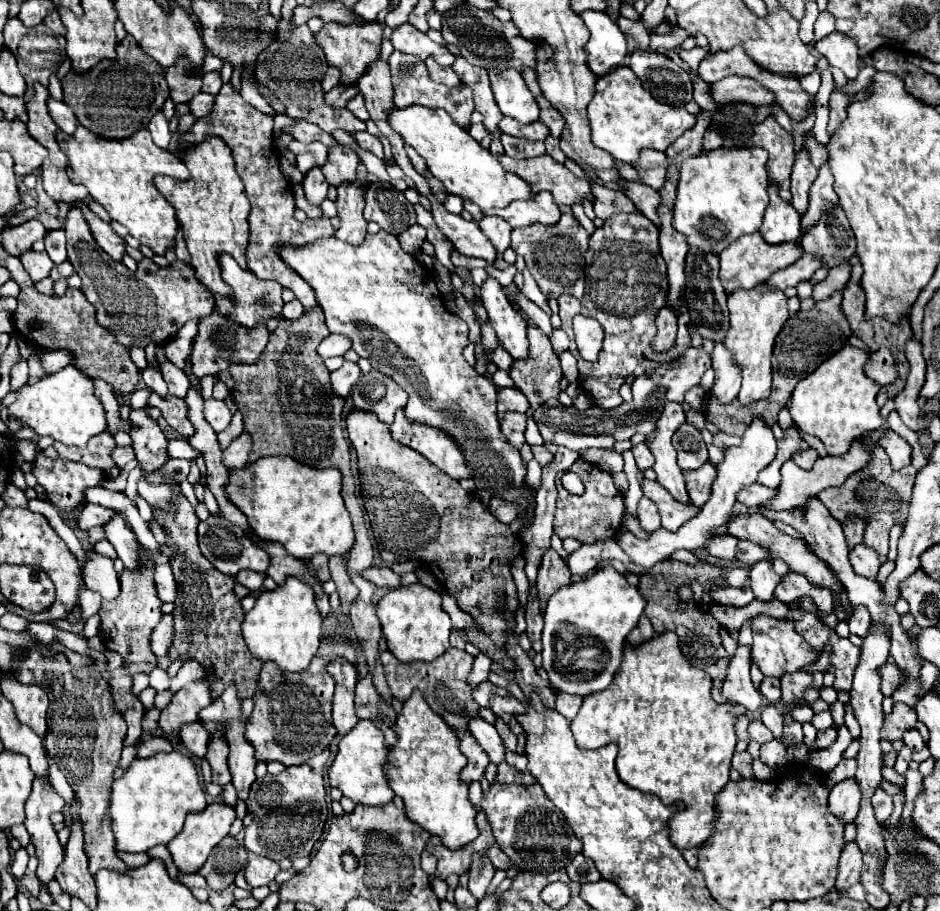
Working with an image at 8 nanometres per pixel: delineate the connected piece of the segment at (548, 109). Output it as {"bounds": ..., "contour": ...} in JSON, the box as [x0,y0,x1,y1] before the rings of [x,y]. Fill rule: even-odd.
{"bounds":[535,94,563,136],"contour":[[[543,94],[537,96],[535,100],[537,100],[539,108],[541,108],[541,116],[539,116],[539,120],[547,124],[547,128],[551,130],[553,136],[561,136],[561,132],[563,132],[563,118],[561,118],[561,114],[549,104],[549,100],[547,100]]]}

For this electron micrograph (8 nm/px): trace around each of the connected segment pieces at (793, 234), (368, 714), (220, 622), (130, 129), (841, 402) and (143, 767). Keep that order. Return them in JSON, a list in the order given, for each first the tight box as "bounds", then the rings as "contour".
[{"bounds":[759,182,801,244],"contour":[[[775,182],[769,184],[769,206],[759,232],[769,244],[797,240],[801,232],[801,214],[791,206],[791,202],[779,196]]]},{"bounds":[355,672,395,746],"contour":[[[367,672],[365,678],[361,678],[357,682],[357,694],[355,694],[355,708],[357,708],[357,714],[361,718],[369,718],[373,720],[385,734],[385,744],[387,746],[393,746],[395,742],[395,734],[391,732],[391,726],[381,718],[379,712],[383,712],[387,718],[395,718],[395,710],[391,706],[387,706],[387,702],[383,698],[379,698],[379,692],[377,688],[373,686],[373,680],[371,680],[371,674]]]},{"bounds":[153,494,263,698],"contour":[[[175,494],[177,512],[175,514],[163,514],[153,508],[153,516],[159,520],[167,534],[167,546],[175,550],[177,560],[171,560],[171,568],[177,580],[179,596],[175,600],[175,636],[173,646],[169,652],[171,660],[177,660],[183,656],[185,660],[197,660],[209,676],[211,694],[213,698],[223,692],[227,682],[237,682],[239,686],[239,698],[251,698],[257,690],[257,678],[263,668],[263,662],[255,658],[243,636],[241,636],[241,624],[243,624],[243,610],[241,602],[233,590],[231,576],[219,572],[199,550],[197,544],[197,524],[199,518],[193,510],[193,506],[187,502],[185,496]]]},{"bounds":[61,34,169,140],"contour":[[[131,34],[117,44],[117,60],[101,60],[87,74],[71,70],[61,84],[65,92],[63,100],[75,110],[79,124],[101,138],[113,140],[129,138],[139,128],[145,128],[153,112],[157,112],[169,96],[165,70],[143,52]]]},{"bounds":[789,344,883,456],"contour":[[[845,344],[841,350],[823,360],[823,364],[819,364],[817,370],[803,378],[793,390],[789,412],[795,424],[807,434],[821,438],[827,454],[831,456],[843,456],[851,448],[853,440],[859,440],[867,432],[883,426],[879,406],[875,402],[881,386],[865,376],[863,368],[867,362],[869,352]]]},{"bounds":[111,750,205,852],"contour":[[[171,750],[149,758],[135,758],[125,776],[113,782],[111,820],[117,850],[145,852],[157,844],[167,844],[181,832],[187,812],[203,810],[205,806],[205,788],[191,756]]]}]

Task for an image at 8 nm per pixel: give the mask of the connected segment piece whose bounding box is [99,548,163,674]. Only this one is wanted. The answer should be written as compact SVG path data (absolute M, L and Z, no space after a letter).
M143 548L139 550L139 566L135 570L123 570L119 582L121 582L121 594L111 600L101 604L99 616L101 616L101 638L107 650L115 650L117 654L121 654L125 658L125 664L129 668L131 674L137 672L145 672L149 674L155 664L157 658L151 652L151 634L153 628L161 622L163 612L161 606L163 602L157 596L157 588L155 588L155 560L151 552L145 552Z

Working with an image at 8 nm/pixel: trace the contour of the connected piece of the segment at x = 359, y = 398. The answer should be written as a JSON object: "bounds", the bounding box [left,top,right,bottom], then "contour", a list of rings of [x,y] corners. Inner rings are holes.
{"bounds":[353,368,407,422],"contour":[[[377,368],[363,374],[359,386],[353,386],[353,406],[375,412],[381,422],[393,422],[395,412],[405,404],[407,392]]]}

